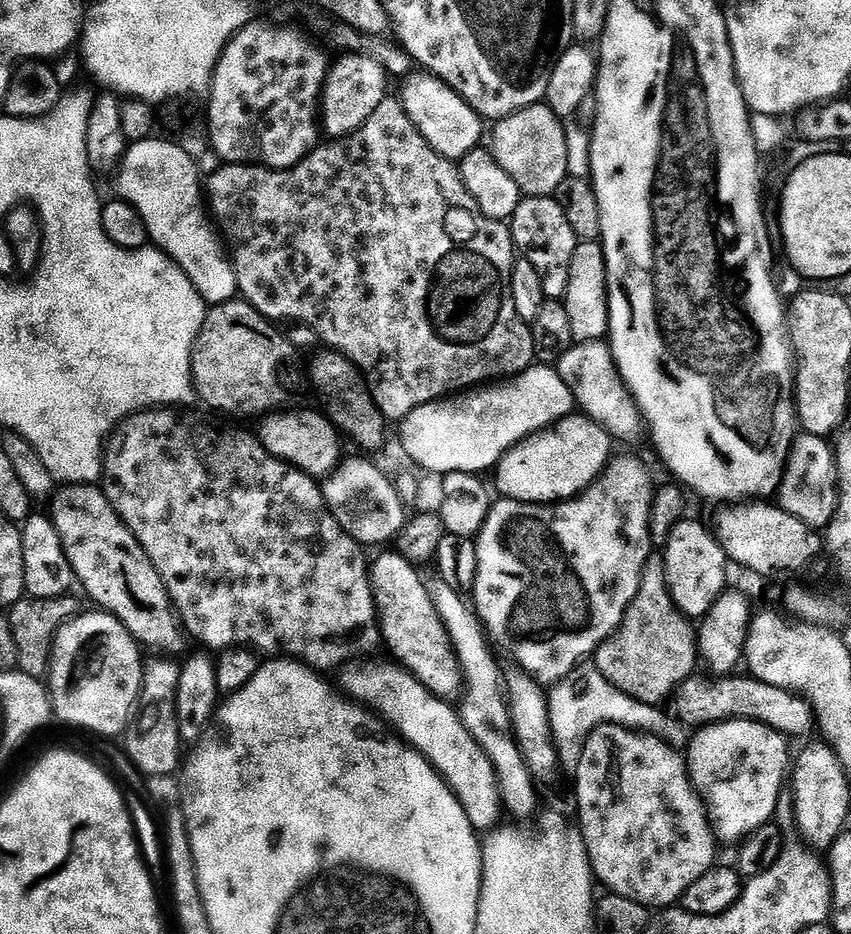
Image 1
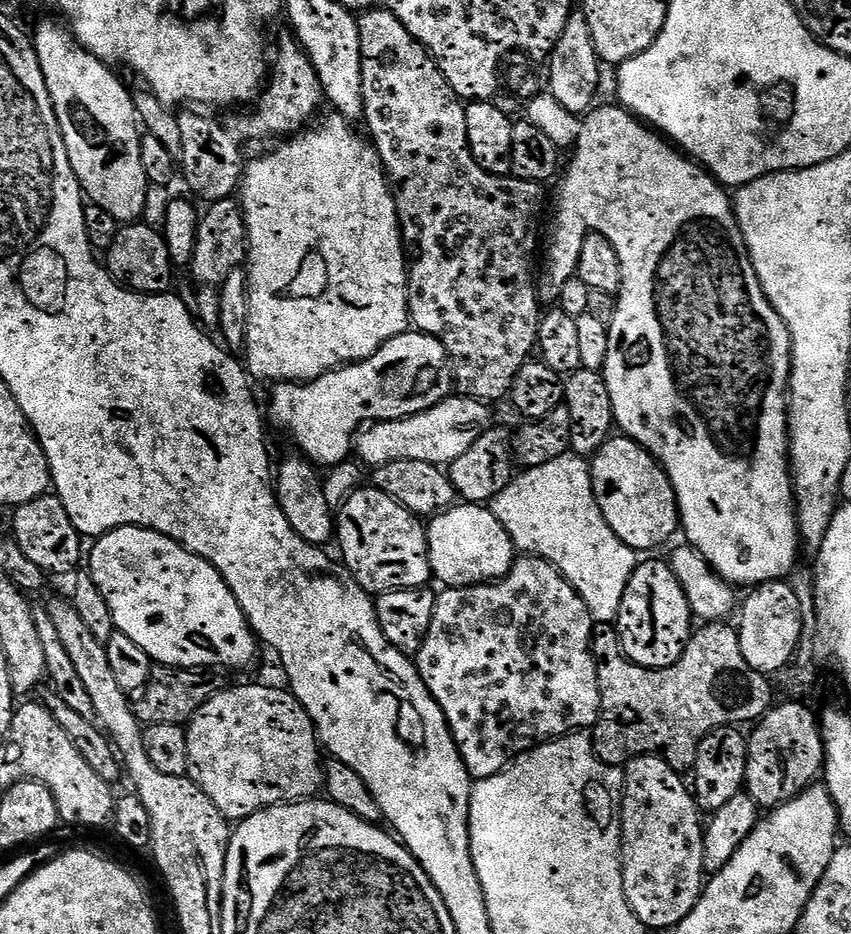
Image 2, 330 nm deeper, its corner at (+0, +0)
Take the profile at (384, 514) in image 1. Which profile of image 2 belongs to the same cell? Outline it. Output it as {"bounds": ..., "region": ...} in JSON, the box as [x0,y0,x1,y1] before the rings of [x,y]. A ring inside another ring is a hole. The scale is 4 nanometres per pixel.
{"bounds":[426,502,518,588],"region":[[[457,502],[450,508],[444,509],[443,512],[437,513],[427,521],[426,531],[428,533],[428,561],[432,567],[433,577],[438,581],[441,580],[441,585],[449,588],[471,588],[474,584],[491,584],[500,580],[504,576],[508,575],[508,571],[512,568],[514,561],[518,556],[518,549],[515,544],[512,543],[510,534],[506,534],[506,530],[502,526],[502,522],[498,522],[498,518],[494,518],[491,507],[485,506],[483,503],[465,503]]]}

